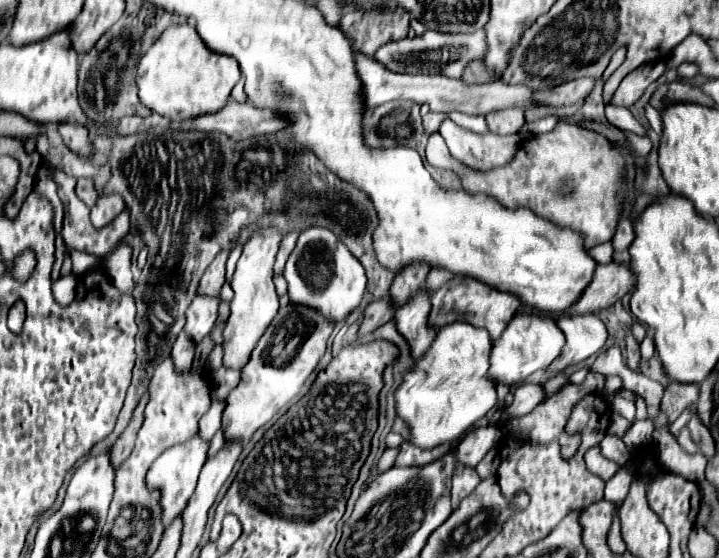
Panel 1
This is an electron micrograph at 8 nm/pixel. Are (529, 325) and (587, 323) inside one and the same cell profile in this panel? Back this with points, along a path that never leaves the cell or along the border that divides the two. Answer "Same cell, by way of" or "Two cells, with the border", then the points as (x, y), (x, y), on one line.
Two cells, with the border (545, 370), (547, 365), (550, 365), (561, 354), (565, 344), (565, 336), (562, 330), (557, 327), (556, 321)

